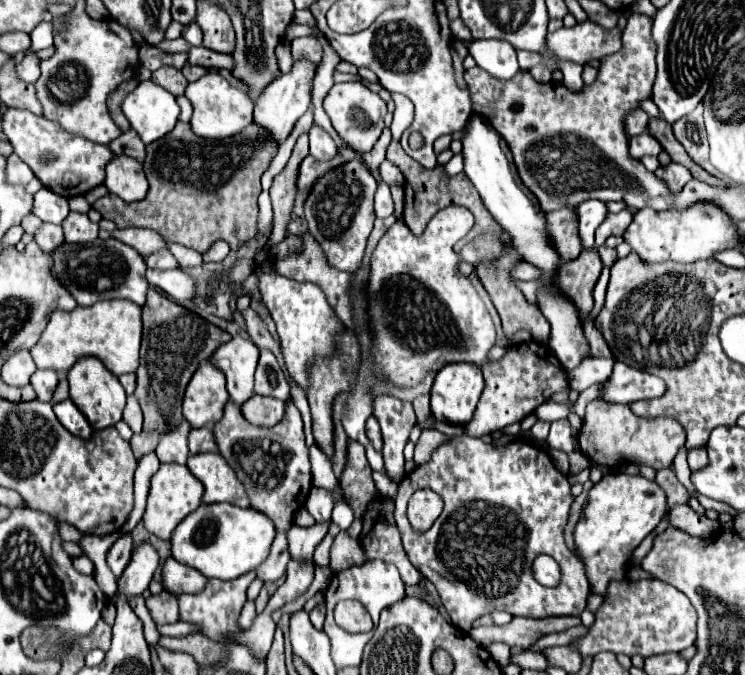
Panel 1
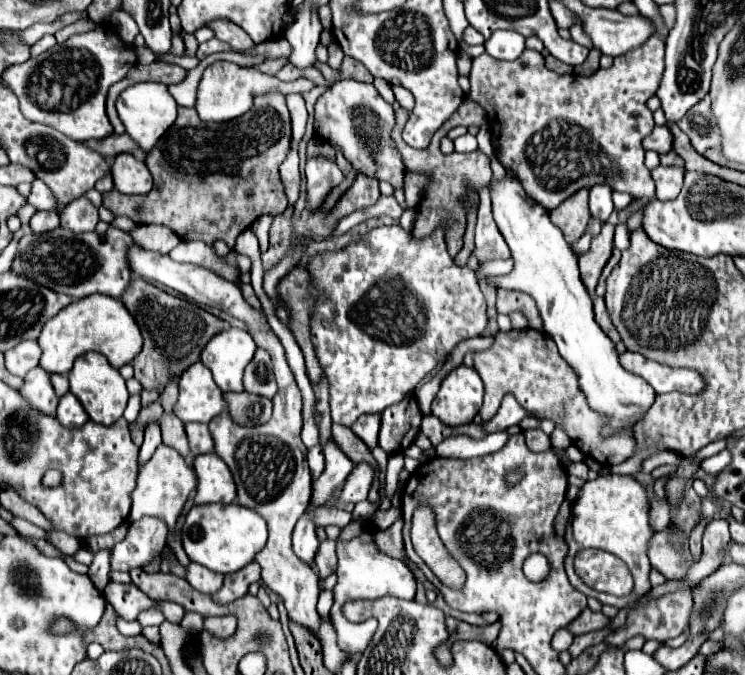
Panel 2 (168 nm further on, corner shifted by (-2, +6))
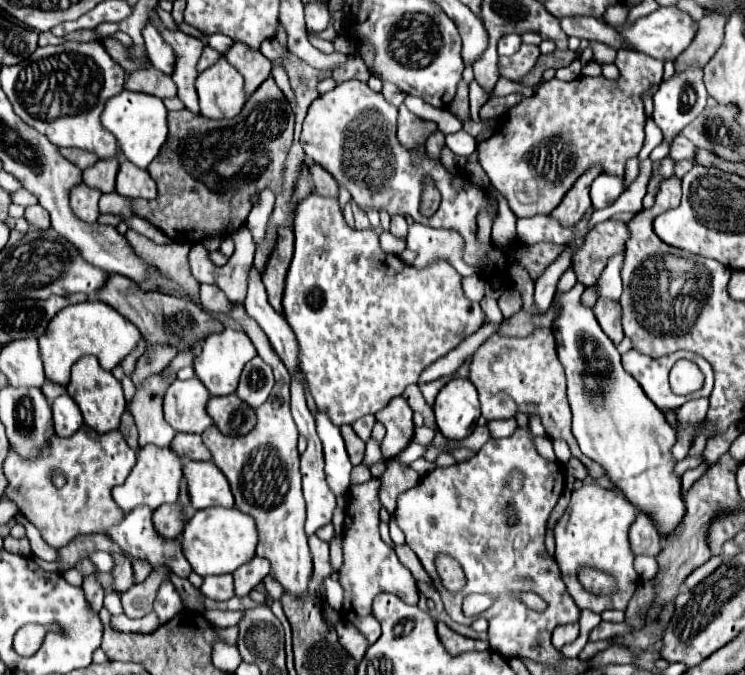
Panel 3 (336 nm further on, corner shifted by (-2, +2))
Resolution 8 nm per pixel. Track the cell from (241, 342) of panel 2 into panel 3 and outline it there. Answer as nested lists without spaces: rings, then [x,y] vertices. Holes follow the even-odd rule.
[[[224,328],[220,334],[210,334],[204,340],[202,352],[194,360],[194,372],[196,372],[196,378],[200,378],[200,382],[206,386],[210,396],[228,396],[228,394],[234,394],[244,364],[254,356],[256,356],[256,348],[244,330]]]

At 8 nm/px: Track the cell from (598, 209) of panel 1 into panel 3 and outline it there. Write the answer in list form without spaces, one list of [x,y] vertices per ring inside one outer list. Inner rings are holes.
[[[600,174],[592,182],[590,198],[596,208],[610,206],[622,192],[624,192],[624,178],[614,178],[614,174]]]

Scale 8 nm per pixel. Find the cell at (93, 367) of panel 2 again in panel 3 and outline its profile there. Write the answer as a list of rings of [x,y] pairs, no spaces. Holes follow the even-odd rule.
[[[82,356],[72,366],[72,380],[66,386],[66,392],[78,404],[78,408],[84,416],[84,422],[90,428],[94,428],[98,434],[106,434],[120,426],[120,416],[126,410],[126,398],[124,398],[122,386],[108,370],[102,370],[102,366],[98,364],[98,360],[94,356]]]

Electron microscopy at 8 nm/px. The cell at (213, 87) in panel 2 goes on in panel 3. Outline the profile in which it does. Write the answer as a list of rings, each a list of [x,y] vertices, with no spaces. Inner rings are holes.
[[[220,56],[214,66],[204,70],[196,78],[196,92],[198,92],[198,98],[200,98],[200,114],[206,116],[206,118],[214,118],[214,120],[234,118],[242,110],[242,106],[246,102],[244,78],[224,56]]]

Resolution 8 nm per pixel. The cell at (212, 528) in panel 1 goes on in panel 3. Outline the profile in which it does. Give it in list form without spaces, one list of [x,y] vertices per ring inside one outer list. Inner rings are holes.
[[[204,508],[198,510],[184,526],[182,548],[192,570],[200,576],[232,574],[254,556],[258,542],[256,524],[238,508]]]

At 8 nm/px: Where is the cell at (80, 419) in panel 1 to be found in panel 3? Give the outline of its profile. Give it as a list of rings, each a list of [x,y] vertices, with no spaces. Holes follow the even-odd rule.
[[[62,394],[52,402],[52,414],[54,414],[56,434],[62,438],[72,436],[84,424],[76,402],[68,394]]]

